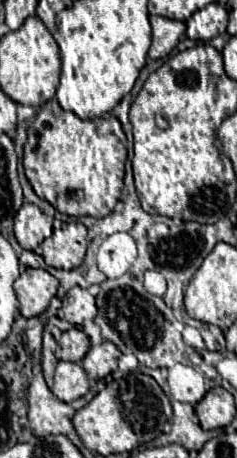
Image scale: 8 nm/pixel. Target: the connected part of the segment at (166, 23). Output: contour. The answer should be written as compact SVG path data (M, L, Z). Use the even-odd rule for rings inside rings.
M151 16L151 28L153 28L153 42L149 48L149 58L159 60L167 58L171 50L177 46L179 38L185 34L185 22L163 18L163 16Z

